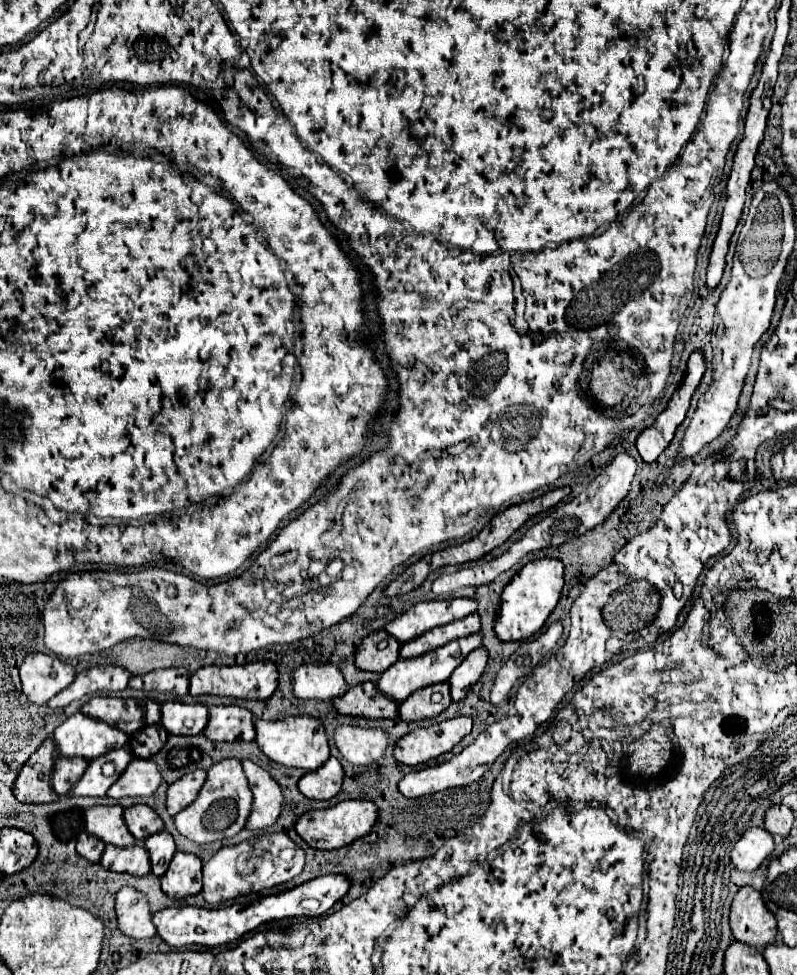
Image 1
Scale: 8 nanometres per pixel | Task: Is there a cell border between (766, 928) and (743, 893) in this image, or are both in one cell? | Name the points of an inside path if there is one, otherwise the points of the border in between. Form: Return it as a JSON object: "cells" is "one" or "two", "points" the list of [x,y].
{"cells":"one","points":[[745,903]]}

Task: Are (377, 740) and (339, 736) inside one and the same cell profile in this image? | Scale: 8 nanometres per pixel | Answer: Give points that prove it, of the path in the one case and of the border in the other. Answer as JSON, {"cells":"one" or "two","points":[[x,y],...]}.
{"cells":"one","points":[[358,743]]}

